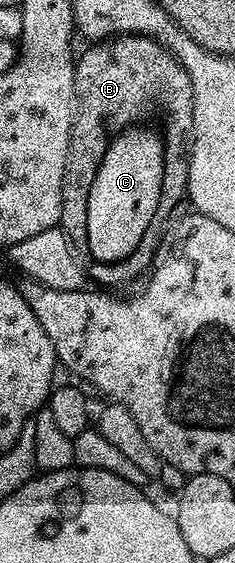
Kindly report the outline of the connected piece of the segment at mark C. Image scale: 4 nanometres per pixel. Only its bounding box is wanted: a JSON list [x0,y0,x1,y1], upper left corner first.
[85,127,165,263]

